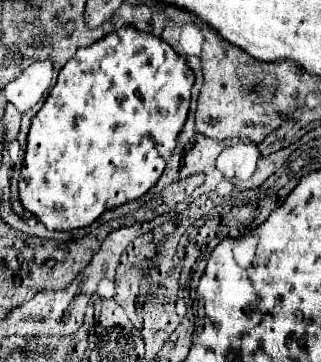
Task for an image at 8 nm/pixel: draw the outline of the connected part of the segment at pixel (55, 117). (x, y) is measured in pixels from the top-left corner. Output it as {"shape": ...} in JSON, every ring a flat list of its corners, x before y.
{"shape":[[123,26,105,38,97,40,95,44,87,48,79,48,77,54,59,70,57,82,51,88,43,108,37,112,37,116,31,122,29,134,27,134,27,150,25,150,25,160,23,168,19,172,19,200,27,212,31,212,47,230,75,230,75,228,85,228,93,220,97,220,105,210,115,208,119,204,137,200,143,196,163,174,167,160,171,158,177,136,187,120,187,110,189,110,189,100,191,100,191,86,193,86,193,72,189,70,187,62,161,38,149,34,149,32,139,32,133,26]]}

